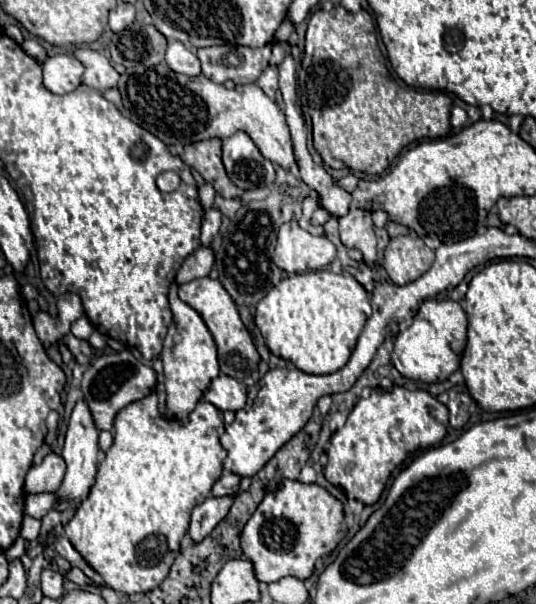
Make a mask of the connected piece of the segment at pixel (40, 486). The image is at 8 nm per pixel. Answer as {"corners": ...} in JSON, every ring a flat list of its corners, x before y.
{"corners":[[50,452,42,460,40,466,32,466,26,474,24,490,26,494,38,494,38,492,54,492,62,484,66,474,66,462,62,456]]}

